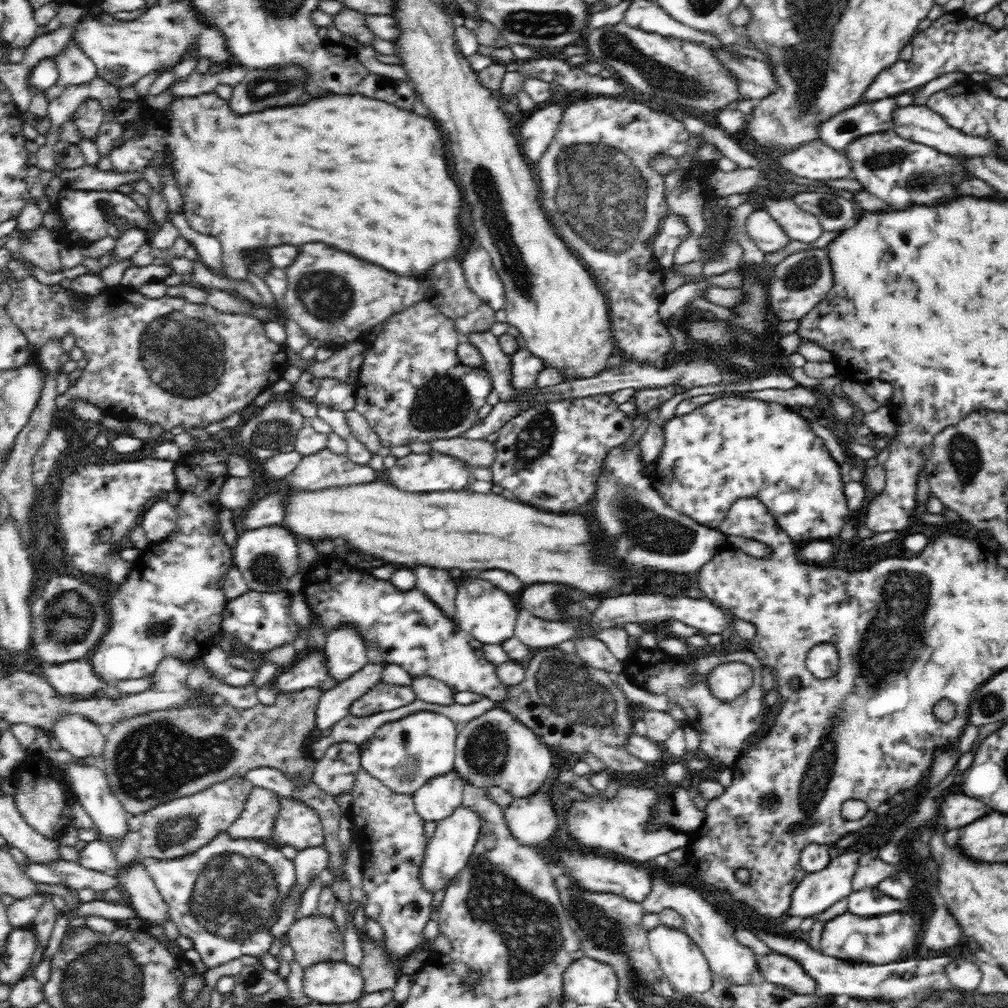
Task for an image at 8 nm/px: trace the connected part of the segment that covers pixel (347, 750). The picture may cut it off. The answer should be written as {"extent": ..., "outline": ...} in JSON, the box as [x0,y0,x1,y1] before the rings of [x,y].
{"extent":[313,742,361,794],"outline":[[[334,742],[316,760],[313,781],[328,794],[353,792],[361,768],[361,745],[353,742]]]}

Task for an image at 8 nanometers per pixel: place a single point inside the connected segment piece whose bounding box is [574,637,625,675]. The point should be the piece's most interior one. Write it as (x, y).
(595, 653)

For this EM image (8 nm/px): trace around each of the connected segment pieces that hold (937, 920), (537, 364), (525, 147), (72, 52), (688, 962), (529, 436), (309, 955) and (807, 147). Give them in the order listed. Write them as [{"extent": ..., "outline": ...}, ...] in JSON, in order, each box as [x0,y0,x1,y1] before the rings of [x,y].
[{"extent":[918,906,964,950],"outline":[[[945,906],[934,910],[930,920],[926,922],[922,937],[918,939],[918,942],[930,950],[944,950],[944,948],[956,946],[964,934],[955,916],[948,912],[948,908]]]},{"extent":[510,349,544,392],"outline":[[[519,349],[510,357],[510,385],[516,392],[533,387],[538,373],[544,370],[544,363],[526,349]]]},{"extent":[520,100,565,164],"outline":[[[555,100],[552,104],[536,108],[520,126],[520,150],[524,158],[532,164],[537,164],[544,151],[548,149],[556,133],[556,126],[565,106],[562,101]]]},{"extent":[46,36,97,103],"outline":[[[73,36],[66,42],[62,52],[50,59],[56,63],[59,78],[56,85],[48,88],[46,98],[52,103],[69,85],[90,83],[97,76],[97,67],[93,60],[76,44]]]},{"extent":[648,924,714,995],"outline":[[[659,924],[648,931],[648,940],[651,951],[658,959],[664,976],[672,987],[672,991],[690,995],[705,993],[713,987],[714,974],[709,962],[699,946],[681,929],[670,928]]]},{"extent":[489,394,635,513],"outline":[[[597,394],[526,407],[522,414],[511,418],[498,430],[498,440],[492,443],[496,458],[489,466],[492,470],[491,482],[513,492],[514,500],[549,513],[572,513],[575,508],[588,502],[594,494],[596,476],[600,474],[600,464],[608,450],[626,442],[635,429],[632,419],[618,408],[619,404],[610,396]]]},{"extent":[286,915,345,968],"outline":[[[317,915],[306,916],[292,924],[286,934],[287,940],[292,947],[295,961],[300,966],[308,968],[312,964],[318,964],[320,961],[344,961],[345,948],[343,936],[332,919],[326,919]]]},{"extent":[780,143,853,180],"outline":[[[825,143],[802,144],[780,159],[785,170],[808,180],[842,180],[853,177],[847,153]]]}]

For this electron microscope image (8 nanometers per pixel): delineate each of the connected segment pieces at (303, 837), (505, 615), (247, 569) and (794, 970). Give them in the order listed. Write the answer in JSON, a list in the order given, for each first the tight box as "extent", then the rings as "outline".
[{"extent":[269,794,325,850],"outline":[[[276,794],[278,812],[272,820],[272,833],[269,843],[276,848],[292,846],[296,850],[322,846],[325,842],[320,815],[304,803],[293,802]]]},{"extent":[456,578,520,644],"outline":[[[470,578],[466,584],[458,587],[456,594],[456,624],[460,633],[471,635],[483,644],[502,644],[504,640],[514,637],[514,628],[520,606],[512,602],[510,594],[502,592],[490,581],[480,578]]]},{"extent":[233,524,306,594],"outline":[[[283,524],[247,530],[238,536],[233,547],[233,565],[240,570],[251,591],[269,594],[287,591],[288,579],[300,570],[300,541],[306,539],[294,534]]]},{"extent":[759,952,819,996],"outline":[[[770,952],[759,957],[759,969],[766,982],[785,987],[794,994],[819,996],[816,979],[790,956]]]}]

